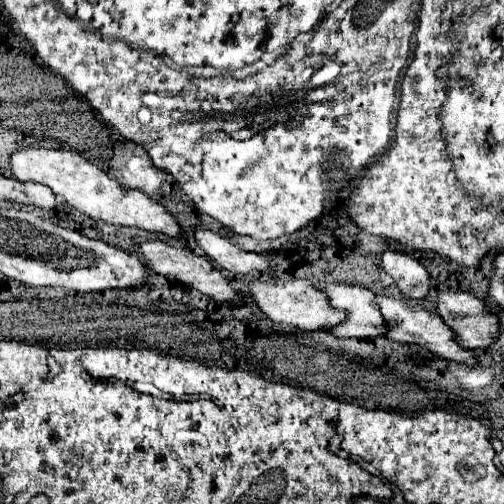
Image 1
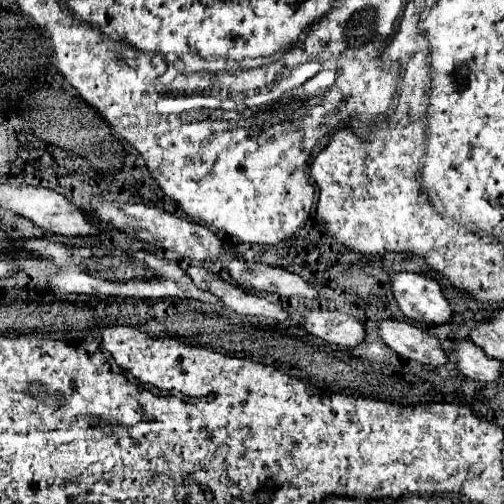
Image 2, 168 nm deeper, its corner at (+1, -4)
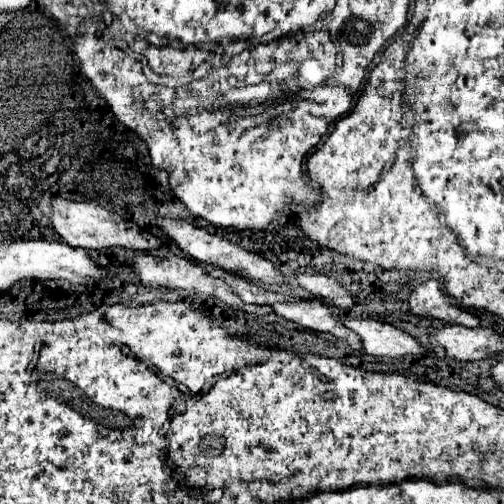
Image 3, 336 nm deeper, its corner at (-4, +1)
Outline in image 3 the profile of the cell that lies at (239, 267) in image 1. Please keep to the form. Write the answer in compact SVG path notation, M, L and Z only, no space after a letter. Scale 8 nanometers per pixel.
M298 274L298 284L300 284L302 288L306 288L308 292L322 296L324 302L332 302L334 306L352 308L352 306L356 304L354 294L348 292L348 290L346 290L342 284L338 284L334 278L328 278L328 276L322 276L322 274L314 274L314 276Z

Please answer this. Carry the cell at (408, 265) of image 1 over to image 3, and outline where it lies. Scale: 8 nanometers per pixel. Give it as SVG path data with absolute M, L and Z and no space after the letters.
M428 280L410 294L410 310L420 316L430 316L446 324L462 326L480 326L480 318L468 310L460 310L454 304L448 304L446 296L440 290L436 280Z

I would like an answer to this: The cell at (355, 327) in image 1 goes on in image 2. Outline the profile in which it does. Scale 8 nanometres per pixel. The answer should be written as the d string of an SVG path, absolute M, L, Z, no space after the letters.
M383 319L377 321L377 333L387 347L391 347L395 353L399 353L405 359L429 365L441 365L447 361L439 345L439 339L427 335L423 329L411 323Z

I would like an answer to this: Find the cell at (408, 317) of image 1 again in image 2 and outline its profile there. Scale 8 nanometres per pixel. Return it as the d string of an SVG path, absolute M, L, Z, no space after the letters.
M461 339L461 341L451 341L451 355L455 359L457 371L463 373L469 379L475 381L495 381L499 379L501 371L501 361L487 357L473 341Z

